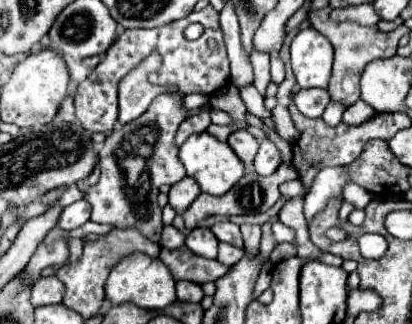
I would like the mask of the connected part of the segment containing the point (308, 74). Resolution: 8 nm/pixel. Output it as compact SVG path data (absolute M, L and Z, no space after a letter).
M308 27L300 31L292 41L292 71L302 89L328 87L332 69L332 45L328 39Z

